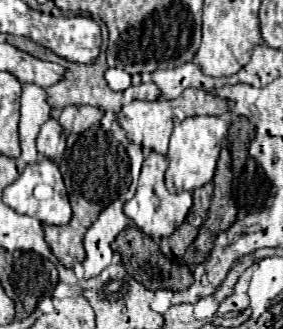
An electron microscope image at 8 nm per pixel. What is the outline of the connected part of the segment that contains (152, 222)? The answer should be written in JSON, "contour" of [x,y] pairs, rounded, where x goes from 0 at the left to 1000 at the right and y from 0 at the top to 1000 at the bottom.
{"contour":[[[534,465],[519,483],[512,483],[512,502],[505,502],[505,520],[498,520],[498,538],[491,538],[491,568],[484,568],[484,587],[463,611],[442,617],[442,653],[512,708],[527,714],[534,726],[562,733],[576,720],[597,720],[618,696],[640,690],[640,678],[654,672],[675,623],[682,623],[682,599],[675,587],[625,587],[625,593],[604,593],[583,568],[583,520],[590,520],[590,477],[583,471],[562,471],[562,465]]]}

